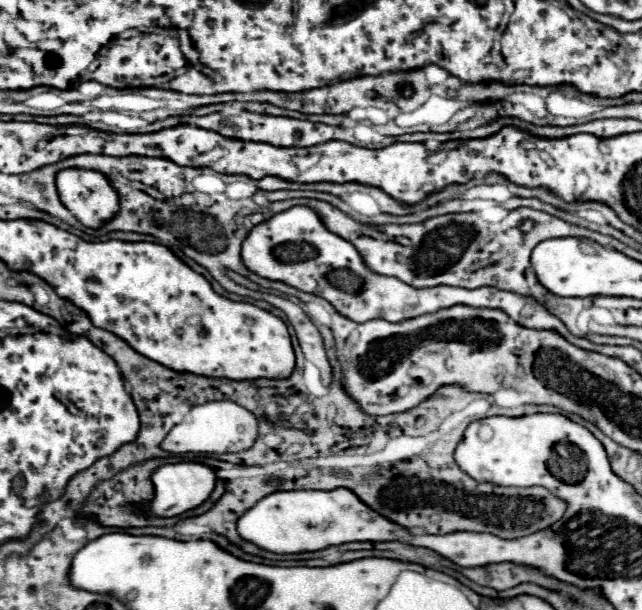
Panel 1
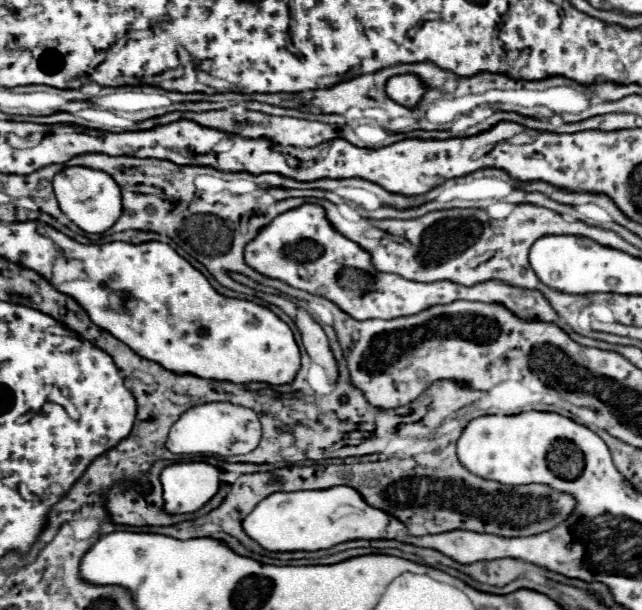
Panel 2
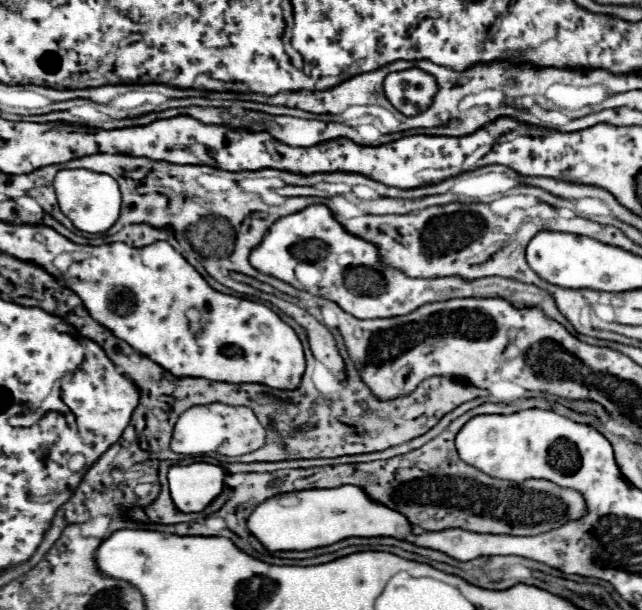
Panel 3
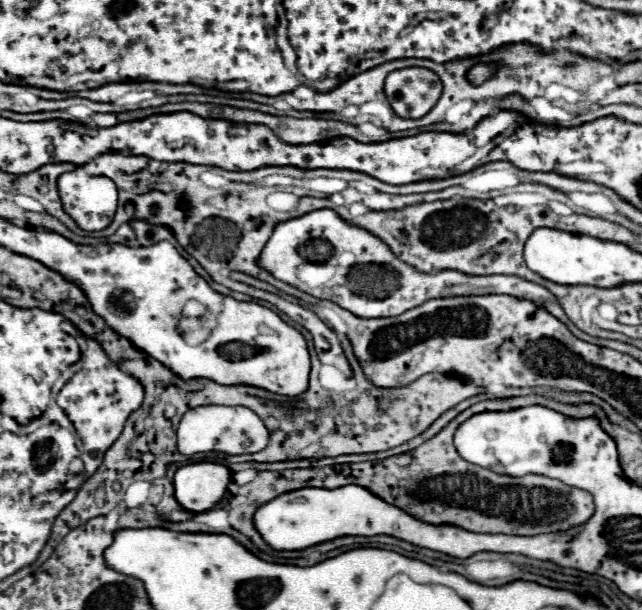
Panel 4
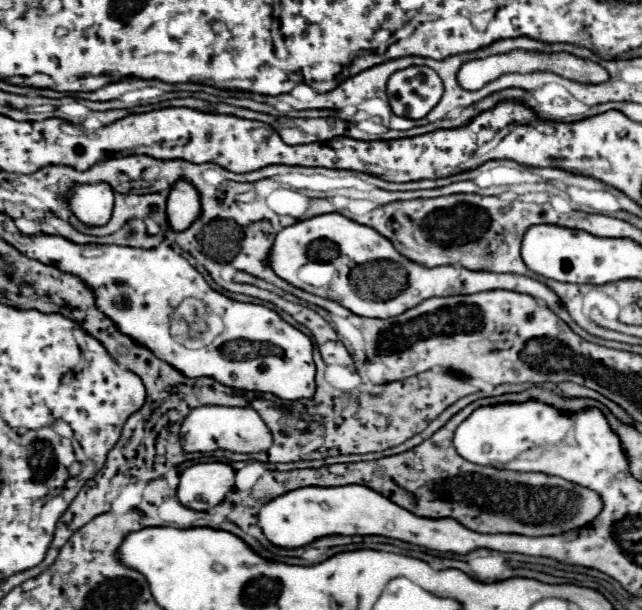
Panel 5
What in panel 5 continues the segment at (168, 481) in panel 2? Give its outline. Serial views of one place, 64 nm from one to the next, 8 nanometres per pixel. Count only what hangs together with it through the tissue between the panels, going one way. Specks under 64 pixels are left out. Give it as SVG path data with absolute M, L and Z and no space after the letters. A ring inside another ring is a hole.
M224 462L194 464L182 472L178 500L192 510L210 510L234 490L234 470Z

